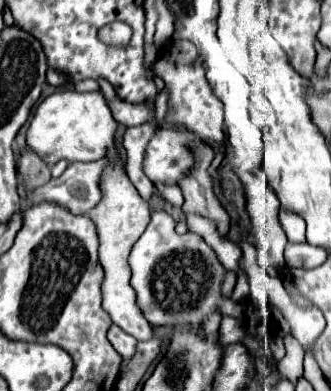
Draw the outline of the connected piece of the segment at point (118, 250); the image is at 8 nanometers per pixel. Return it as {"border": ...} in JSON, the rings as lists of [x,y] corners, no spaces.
{"border":[[[115,146],[109,148],[109,154],[105,154],[105,160],[109,160],[109,168],[101,172],[101,200],[91,212],[87,214],[95,226],[97,226],[97,236],[99,236],[99,262],[103,266],[105,278],[101,284],[101,294],[103,294],[103,310],[113,318],[117,326],[121,326],[127,334],[135,336],[137,340],[149,340],[153,338],[151,324],[145,320],[141,310],[135,304],[135,292],[129,284],[131,278],[131,268],[127,264],[129,252],[137,238],[145,232],[151,212],[147,202],[139,196],[137,188],[131,184],[131,180],[125,174],[125,160],[121,160],[119,150]]]}

